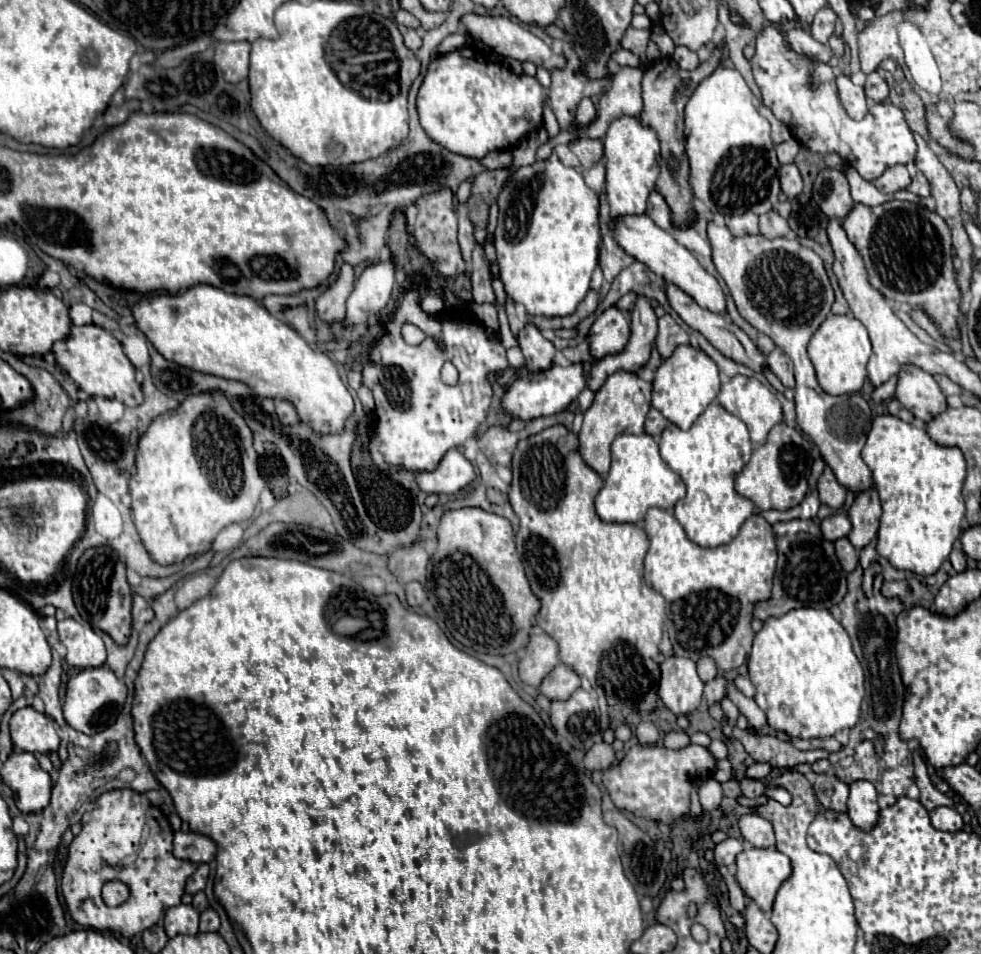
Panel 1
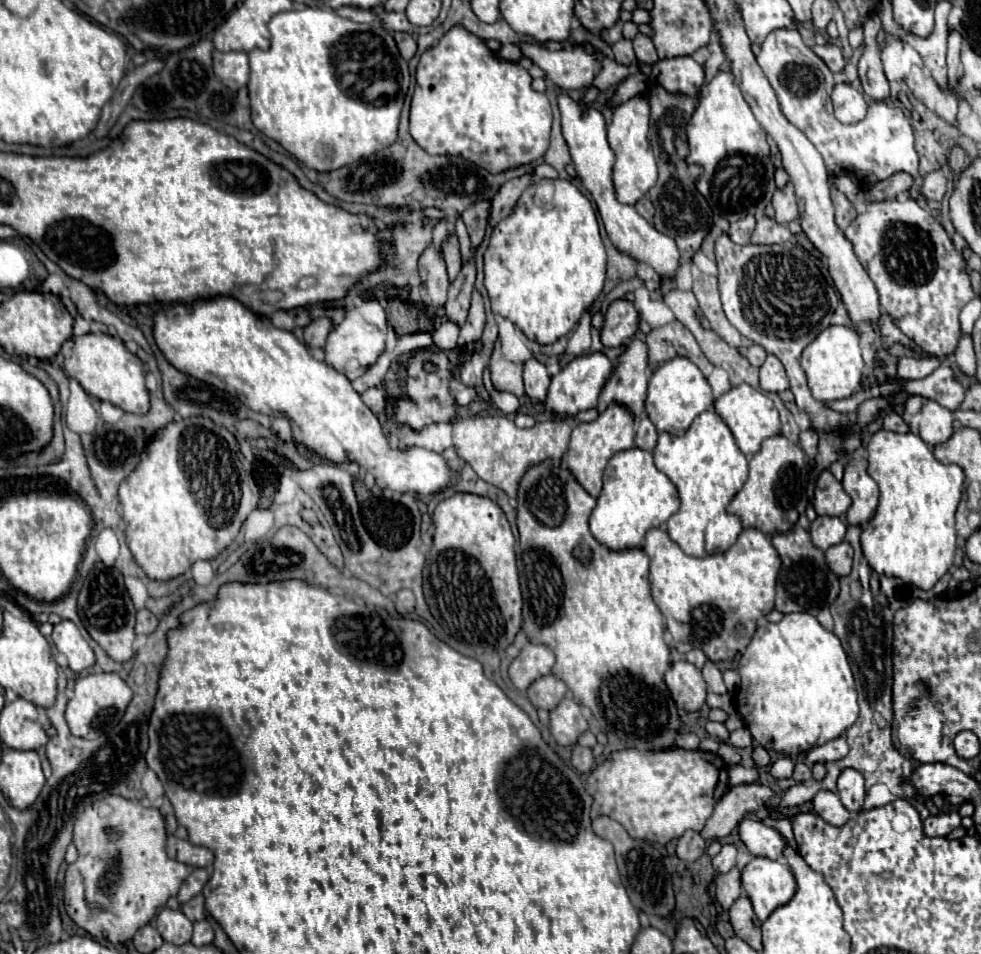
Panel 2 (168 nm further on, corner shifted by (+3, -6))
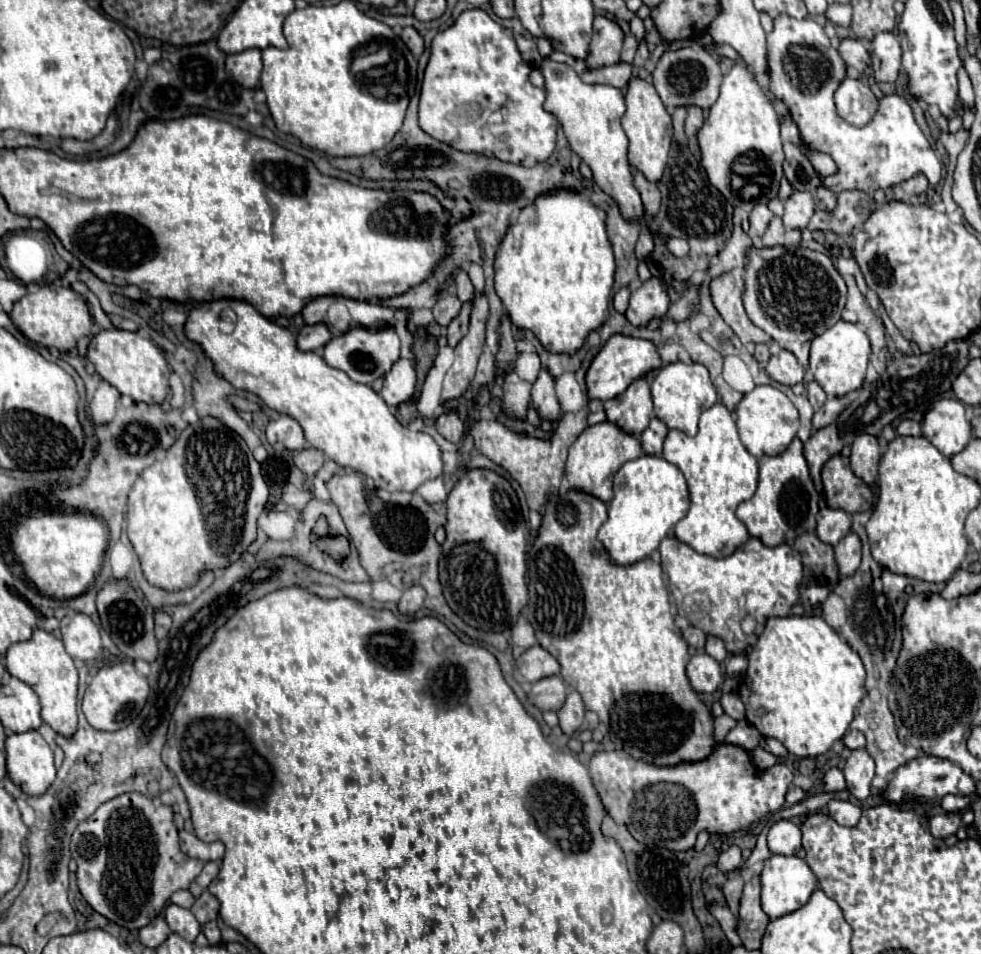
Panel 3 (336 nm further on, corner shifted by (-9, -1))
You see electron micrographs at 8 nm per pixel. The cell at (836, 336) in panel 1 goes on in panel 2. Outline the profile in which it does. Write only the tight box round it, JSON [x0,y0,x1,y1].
[802,325,862,401]

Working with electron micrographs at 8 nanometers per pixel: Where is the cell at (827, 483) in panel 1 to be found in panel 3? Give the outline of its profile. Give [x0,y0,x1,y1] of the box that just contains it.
[822,454,874,514]

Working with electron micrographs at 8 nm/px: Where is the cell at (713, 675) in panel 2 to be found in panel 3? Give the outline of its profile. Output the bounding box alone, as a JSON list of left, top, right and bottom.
[706,636,726,662]

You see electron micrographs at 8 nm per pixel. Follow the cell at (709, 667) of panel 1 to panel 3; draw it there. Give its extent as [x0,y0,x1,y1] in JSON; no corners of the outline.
[684,626,706,650]

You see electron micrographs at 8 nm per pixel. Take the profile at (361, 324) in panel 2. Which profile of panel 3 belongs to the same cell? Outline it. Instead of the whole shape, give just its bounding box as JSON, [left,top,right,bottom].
[322,328,400,386]

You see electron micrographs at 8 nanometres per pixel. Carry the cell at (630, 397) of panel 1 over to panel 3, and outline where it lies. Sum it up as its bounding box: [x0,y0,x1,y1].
[566,422,642,502]

